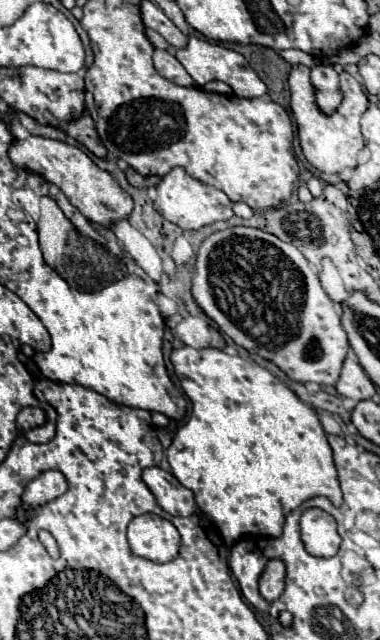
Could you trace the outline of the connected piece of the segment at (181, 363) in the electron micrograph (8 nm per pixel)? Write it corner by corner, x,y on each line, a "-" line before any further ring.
182,346
182,348
172,350
170,362
174,366
174,372
176,372
180,384
182,384
182,390
186,392
186,396
192,402
192,414
190,414
190,420
184,426
178,428
170,448
166,450
166,458
172,474
178,478
178,482
182,486
186,486
186,488
190,488
194,492
196,504
216,524
218,532
222,534
222,538
224,538
224,542
228,546
232,546
244,534
264,534
264,536
274,536
274,538
280,536
282,534
282,526
284,526
284,518
292,510
296,510
302,502
306,502
308,498
326,496
334,506
342,504
342,492
340,492
340,484
338,484
338,474
336,474
334,460
332,460
332,448
330,448
330,444
326,440
326,434
324,434
324,430
322,430
322,426
318,422
318,416
282,380
274,378
268,370
264,370
258,364
254,364
252,360
244,360
240,356
228,356
226,352
222,352
218,348
196,350
196,348
190,348
190,346

